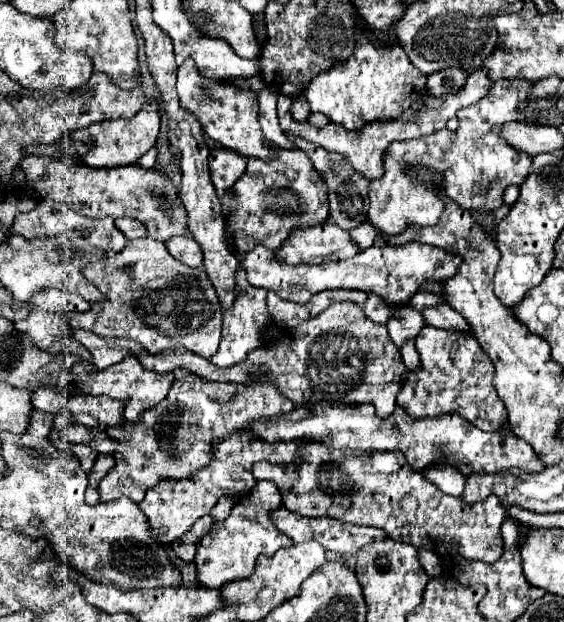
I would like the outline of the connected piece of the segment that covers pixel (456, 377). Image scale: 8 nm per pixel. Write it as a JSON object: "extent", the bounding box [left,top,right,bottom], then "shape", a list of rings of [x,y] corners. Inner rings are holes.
{"extent":[397,326,507,432],"shape":[[[425,326],[415,340],[421,366],[407,372],[397,402],[413,416],[441,416],[445,412],[459,412],[473,426],[485,432],[501,430],[507,424],[503,402],[493,388],[495,368],[491,358],[479,348],[479,342],[457,330],[443,330]],[[449,370],[449,378],[447,378]]]}

